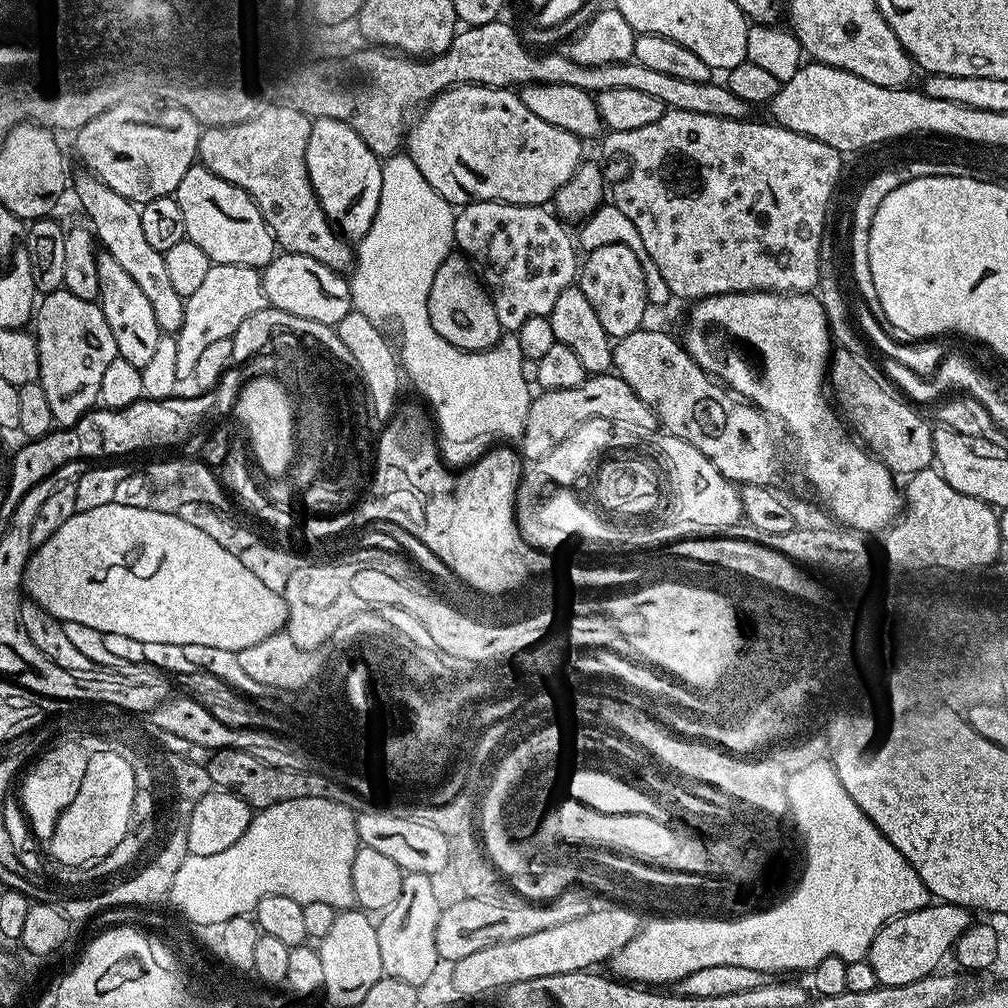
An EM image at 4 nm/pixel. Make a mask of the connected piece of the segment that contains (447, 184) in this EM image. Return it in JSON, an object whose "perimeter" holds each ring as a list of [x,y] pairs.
{"perimeter":[[[457,84],[445,92],[439,92],[419,112],[420,117],[411,121],[406,132],[406,155],[418,166],[426,182],[453,206],[474,204],[478,200],[547,205],[559,188],[565,186],[571,176],[579,171],[585,159],[585,141],[581,137],[558,126],[550,126],[550,122],[530,114],[519,95],[506,88]]]}

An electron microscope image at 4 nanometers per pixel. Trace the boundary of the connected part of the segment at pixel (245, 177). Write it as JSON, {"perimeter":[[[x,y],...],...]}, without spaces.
{"perimeter":[[[264,106],[262,108],[264,109],[257,116],[249,115],[240,124],[205,127],[200,134],[199,163],[214,174],[218,174],[218,178],[226,178],[226,182],[250,194],[266,226],[271,230],[272,237],[283,251],[306,254],[306,258],[314,258],[322,262],[322,266],[330,266],[337,270],[343,269],[343,264],[351,265],[354,260],[353,245],[341,236],[326,218],[314,194],[310,174],[306,170],[306,142],[310,138],[312,120],[303,116],[298,110],[288,109],[286,106]]]}

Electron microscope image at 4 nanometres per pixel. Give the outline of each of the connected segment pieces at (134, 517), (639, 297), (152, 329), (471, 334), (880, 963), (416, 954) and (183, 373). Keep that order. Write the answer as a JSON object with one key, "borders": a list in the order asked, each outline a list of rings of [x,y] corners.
{"borders":[[[[108,504],[94,506],[93,509],[76,511],[72,517],[54,531],[45,544],[37,547],[28,559],[28,569],[24,572],[23,591],[31,603],[37,604],[54,619],[61,622],[78,622],[82,626],[93,627],[102,633],[126,634],[126,638],[148,642],[176,643],[183,646],[218,646],[218,650],[230,650],[237,654],[243,648],[252,650],[256,644],[263,642],[268,636],[279,633],[288,622],[288,608],[284,597],[279,592],[272,592],[269,586],[260,582],[240,560],[239,555],[224,549],[210,534],[202,534],[198,526],[190,526],[181,516],[174,512],[158,510],[142,510],[138,506],[122,506]]],[[[622,243],[600,246],[585,255],[578,272],[578,287],[590,299],[590,304],[609,339],[617,340],[643,327],[648,310],[648,291],[642,276],[642,266],[634,250]]],[[[101,251],[96,257],[98,266],[98,290],[100,291],[98,303],[102,314],[106,318],[106,326],[110,326],[110,334],[114,334],[116,343],[116,355],[126,358],[130,366],[141,369],[150,362],[154,350],[161,338],[161,330],[158,322],[154,322],[154,310],[150,306],[146,294],[134,283],[134,278],[110,258],[110,254]]],[[[451,254],[445,258],[434,275],[429,294],[430,324],[450,346],[463,351],[482,352],[494,348],[500,342],[502,329],[498,314],[494,314],[494,302],[488,296],[479,275],[463,254]]],[[[934,902],[917,911],[907,912],[889,920],[875,935],[868,947],[867,962],[874,970],[877,983],[881,986],[910,984],[933,973],[939,966],[946,950],[955,945],[956,940],[973,923],[969,909],[957,904]]],[[[424,872],[407,873],[402,882],[402,894],[398,894],[398,902],[394,902],[394,906],[390,906],[379,917],[376,933],[385,977],[419,986],[430,978],[436,964],[441,961],[434,934],[438,930],[442,900],[436,897],[432,883],[433,877]]],[[[213,264],[210,270],[206,270],[206,278],[194,290],[194,294],[186,297],[184,302],[184,313],[182,314],[182,326],[175,332],[176,346],[175,351],[175,369],[178,370],[180,381],[190,378],[194,374],[194,365],[198,362],[198,357],[204,351],[206,346],[218,342],[221,338],[232,339],[234,330],[245,318],[250,318],[250,314],[255,314],[257,310],[266,307],[262,282],[260,281],[260,272],[250,266],[234,266],[233,264]]]]}

